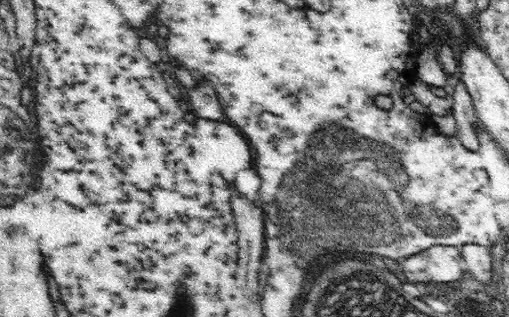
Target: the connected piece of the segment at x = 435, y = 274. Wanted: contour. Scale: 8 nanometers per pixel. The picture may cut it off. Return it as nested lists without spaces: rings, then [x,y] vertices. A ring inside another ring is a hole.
[[[443,244],[405,256],[400,262],[409,282],[454,282],[463,280],[460,259],[459,247]]]

